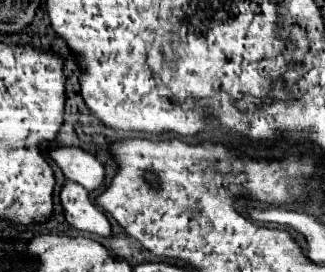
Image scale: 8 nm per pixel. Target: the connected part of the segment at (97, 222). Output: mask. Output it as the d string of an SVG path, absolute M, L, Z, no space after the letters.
M70 179L64 181L62 191L60 191L60 205L64 209L66 221L74 229L86 231L86 233L98 233L104 237L110 235L110 221L90 201L88 191L76 181L70 181Z

